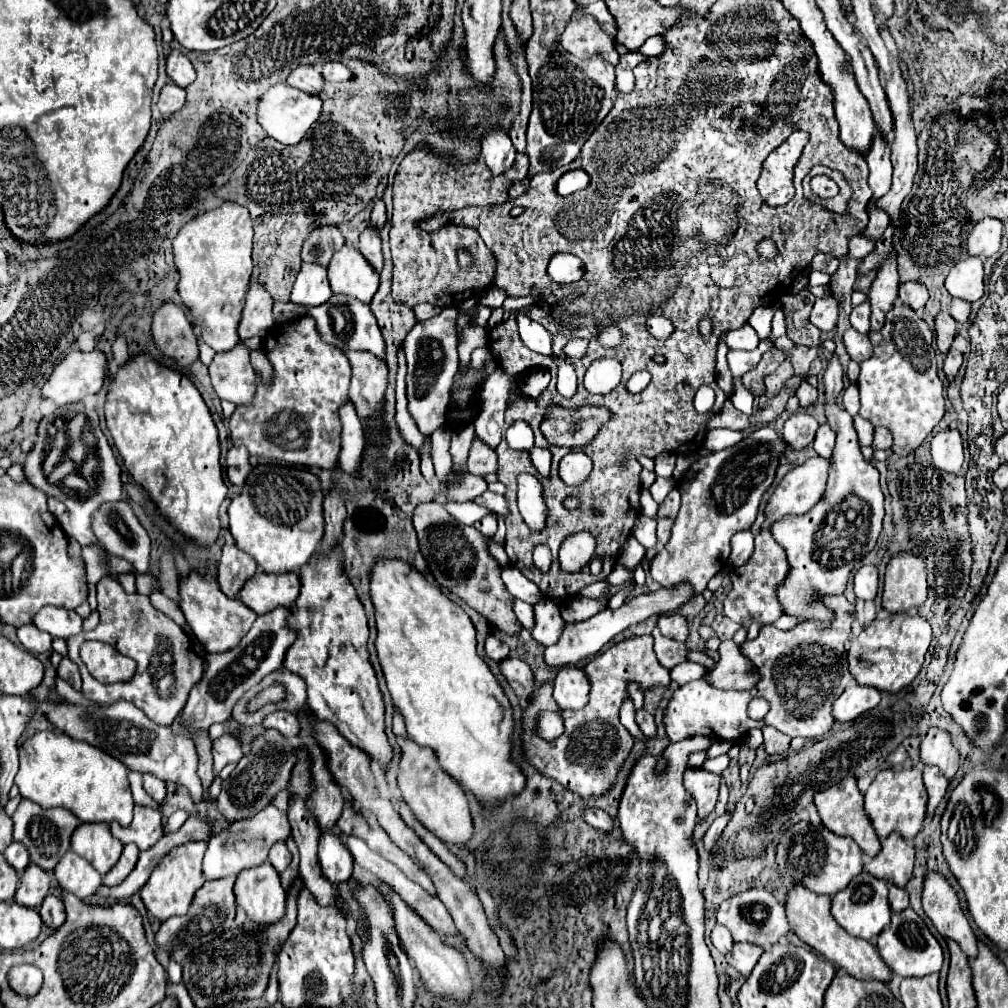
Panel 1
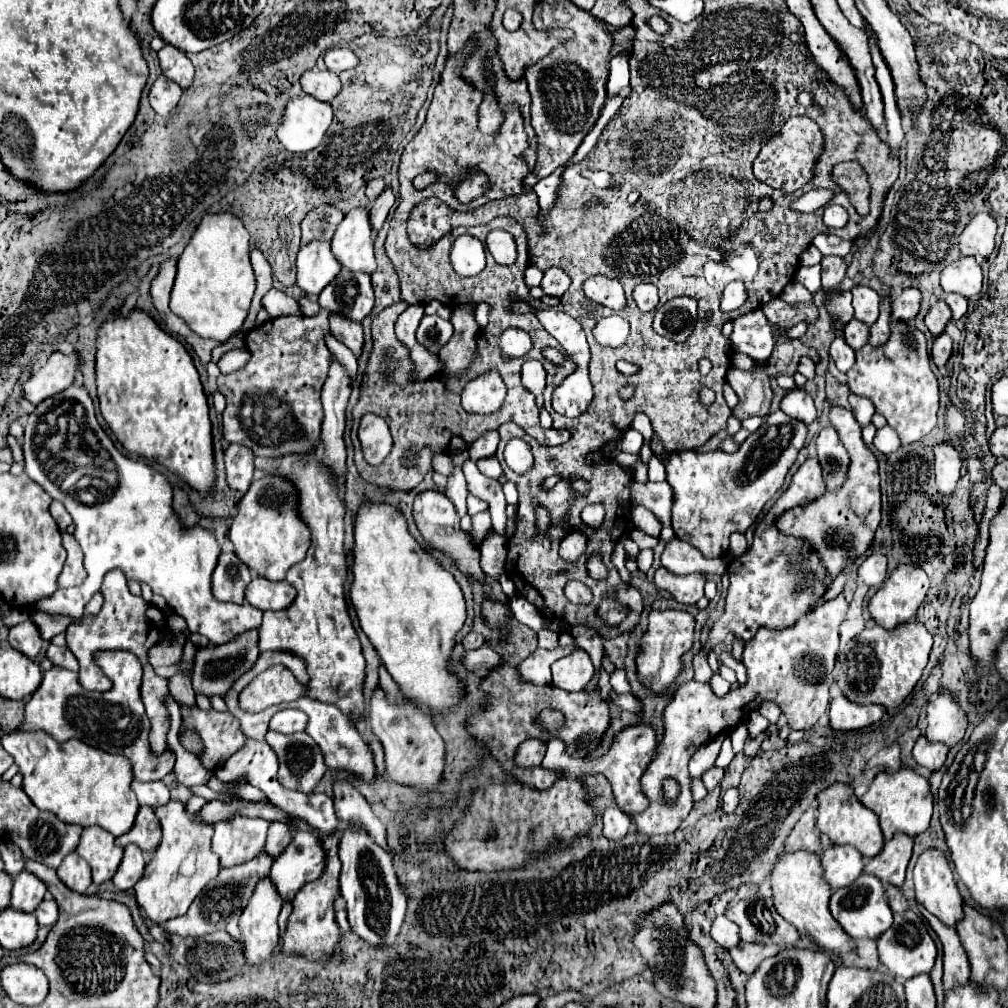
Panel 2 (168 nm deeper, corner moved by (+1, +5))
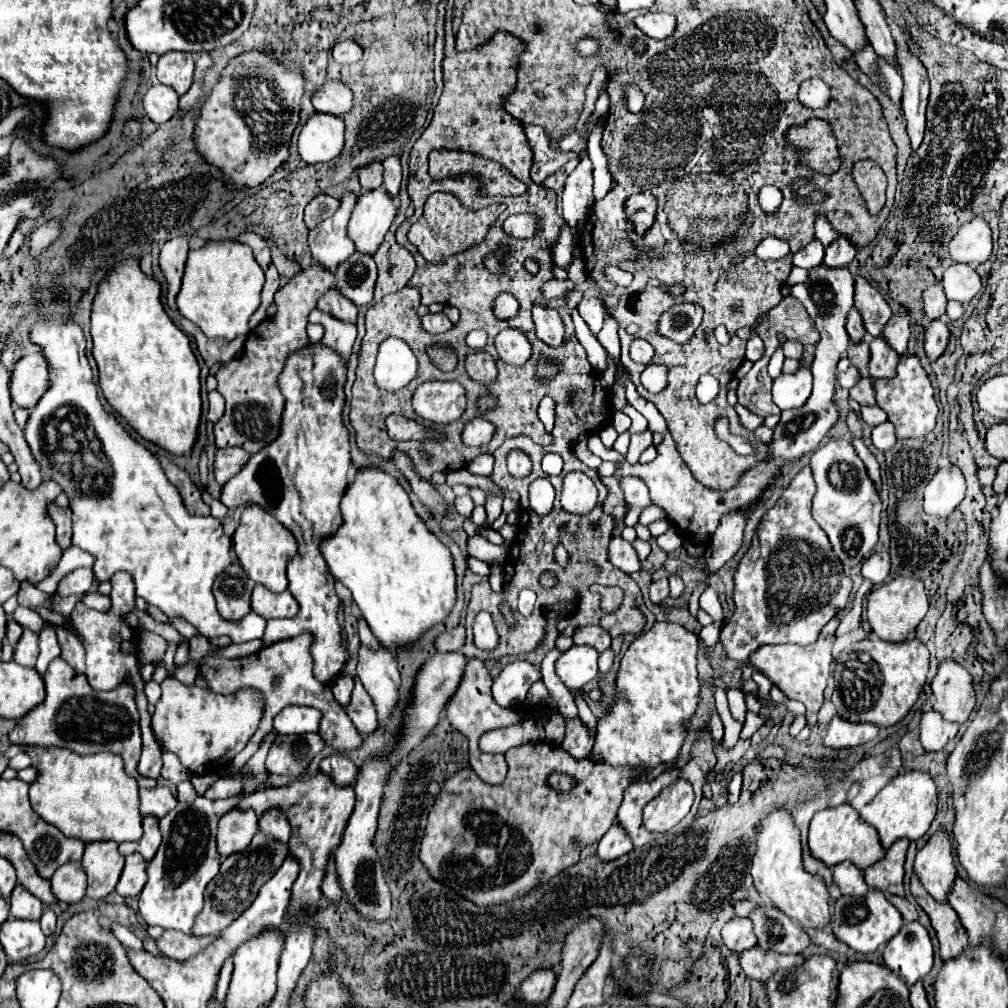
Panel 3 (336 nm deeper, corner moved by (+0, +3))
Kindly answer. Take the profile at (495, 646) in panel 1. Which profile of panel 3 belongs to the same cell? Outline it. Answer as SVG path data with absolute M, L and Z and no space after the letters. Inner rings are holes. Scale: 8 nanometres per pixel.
M457 625L451 631L443 631L435 637L435 651L461 651L465 645L465 627Z

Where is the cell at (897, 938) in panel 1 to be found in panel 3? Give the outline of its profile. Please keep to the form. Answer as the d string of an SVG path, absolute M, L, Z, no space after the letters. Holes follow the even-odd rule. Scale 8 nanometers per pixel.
M917 921L905 923L895 939L887 943L883 959L905 983L917 983L933 967L933 947L927 929Z

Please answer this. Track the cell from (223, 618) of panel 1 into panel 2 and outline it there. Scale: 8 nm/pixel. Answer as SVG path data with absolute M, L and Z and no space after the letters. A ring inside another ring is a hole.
M30 415L30 421L24 429L24 445L22 445L24 463L26 463L24 471L32 481L42 485L42 489L46 489L46 493L50 493L52 499L62 501L66 511L72 515L74 524L72 523L66 531L74 532L74 537L78 539L84 551L84 567L88 571L88 577L80 587L74 587L72 591L56 591L50 597L38 601L30 609L30 613L42 611L46 615L64 615L70 617L72 621L78 621L82 619L82 611L86 603L100 589L102 577L110 569L122 569L126 579L148 583L154 593L162 595L166 603L186 619L188 629L192 633L200 633L208 637L212 645L226 643L242 631L260 627L262 611L254 609L250 603L234 605L234 603L222 603L212 597L210 581L220 555L220 547L216 543L214 533L206 529L200 527L194 527L190 531L182 529L178 517L172 511L172 487L164 475L148 467L142 459L128 457L128 461L124 461L122 453L114 447L110 437L106 437L106 433L98 427L96 437L116 463L118 487L110 499L104 499L94 505L82 505L78 499L66 497L66 493L62 493L60 487L42 469L42 463L36 457L36 435L42 433L38 431L40 427L42 427L40 415L36 415L36 419L34 415Z

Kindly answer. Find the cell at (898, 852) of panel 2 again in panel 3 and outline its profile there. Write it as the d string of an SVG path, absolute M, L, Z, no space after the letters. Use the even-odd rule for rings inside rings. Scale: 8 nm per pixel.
M907 839L895 841L879 863L865 869L865 881L871 889L903 895L903 865L907 847L909 847Z

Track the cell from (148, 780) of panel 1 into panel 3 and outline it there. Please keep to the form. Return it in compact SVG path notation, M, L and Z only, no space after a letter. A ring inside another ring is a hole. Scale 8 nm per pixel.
M159 785L153 789L141 789L139 797L141 797L141 815L143 817L155 815L161 819L171 809L175 809L175 803L177 803L177 799L169 791L169 787L159 787Z

